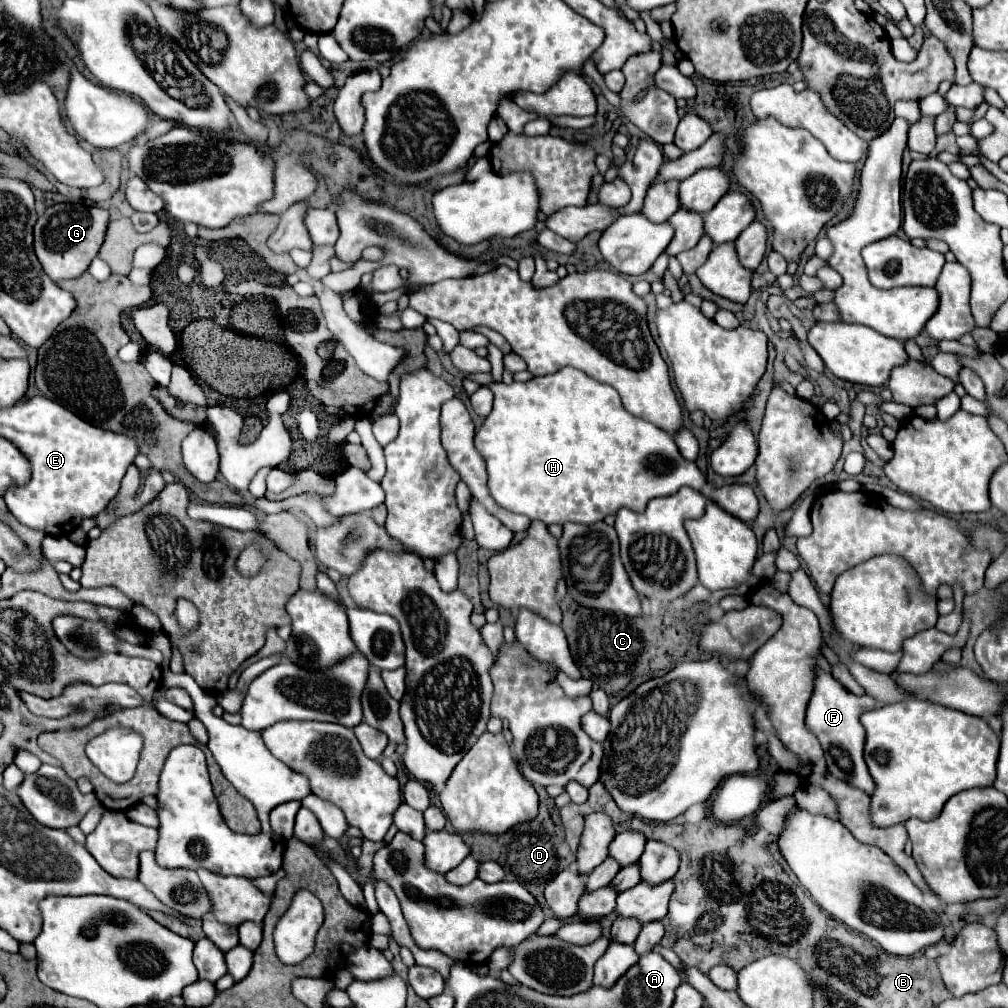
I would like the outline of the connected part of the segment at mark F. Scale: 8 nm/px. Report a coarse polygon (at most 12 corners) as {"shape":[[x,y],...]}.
{"shape":[[819,670],[807,726],[829,772],[865,794],[863,758],[859,716],[873,696],[855,696]]}

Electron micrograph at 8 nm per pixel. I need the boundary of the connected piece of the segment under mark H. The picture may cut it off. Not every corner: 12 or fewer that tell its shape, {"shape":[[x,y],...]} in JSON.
{"shape":[[577,368],[488,384],[489,494],[549,524],[705,476]]}

